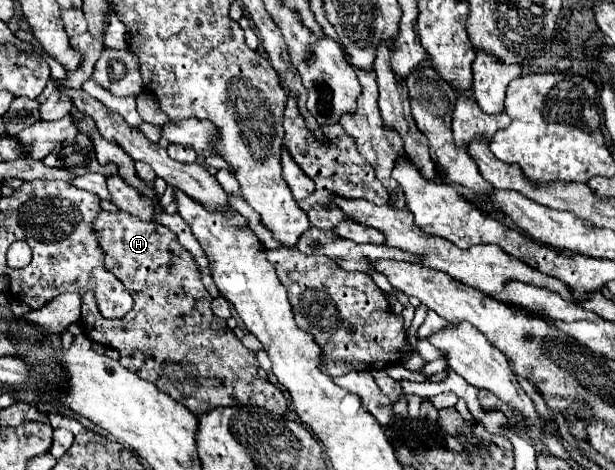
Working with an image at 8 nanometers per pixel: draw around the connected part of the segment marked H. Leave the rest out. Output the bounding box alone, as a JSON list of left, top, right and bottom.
[82,210,286,416]

